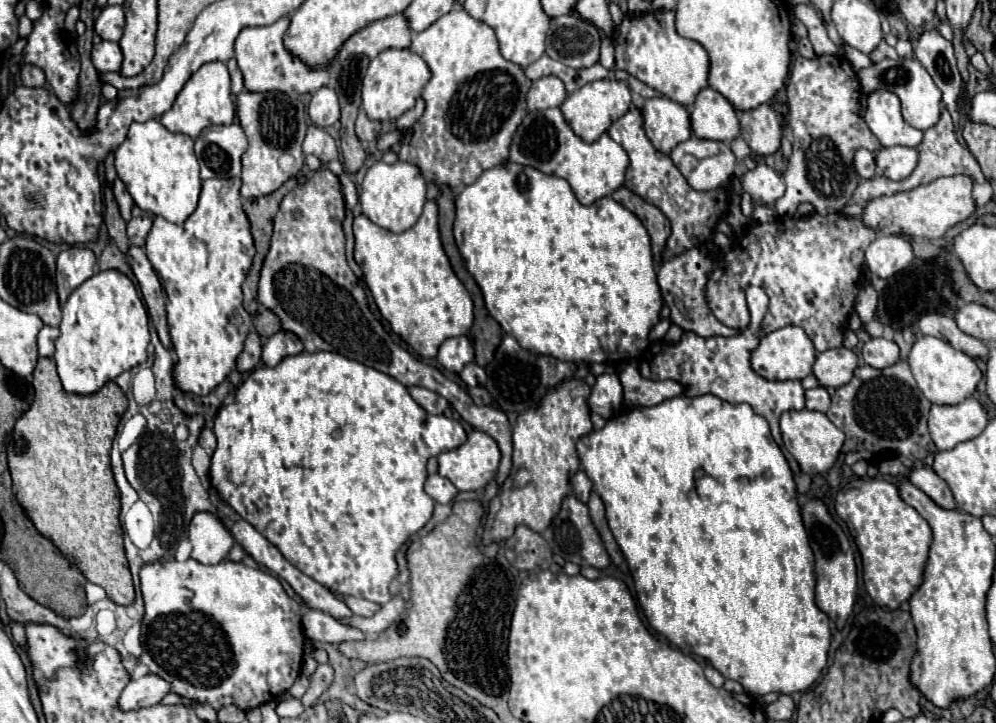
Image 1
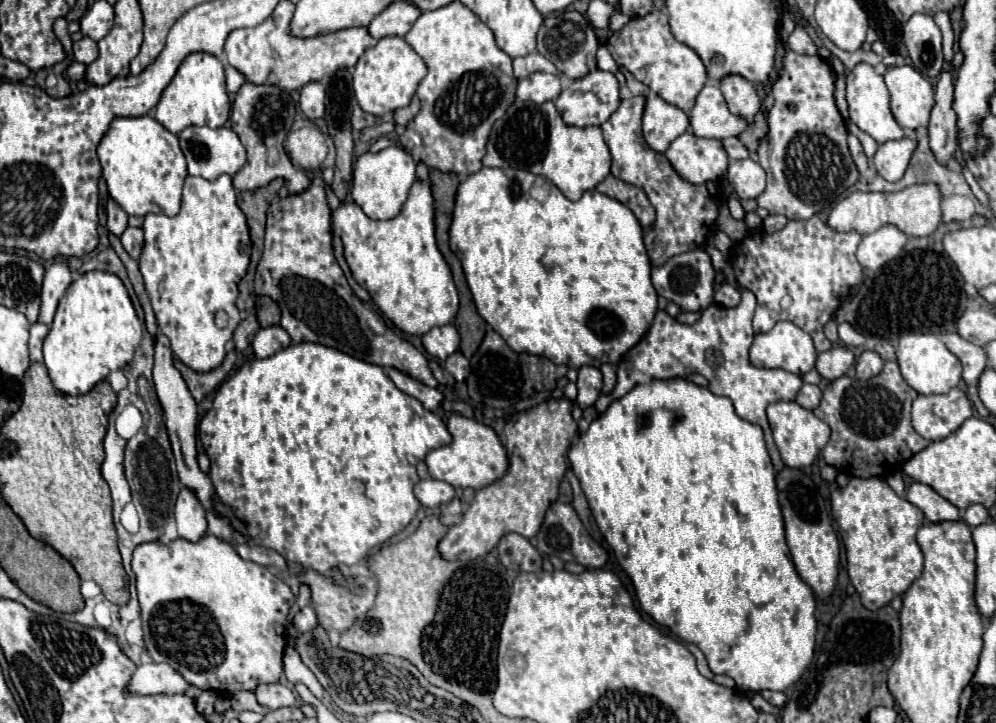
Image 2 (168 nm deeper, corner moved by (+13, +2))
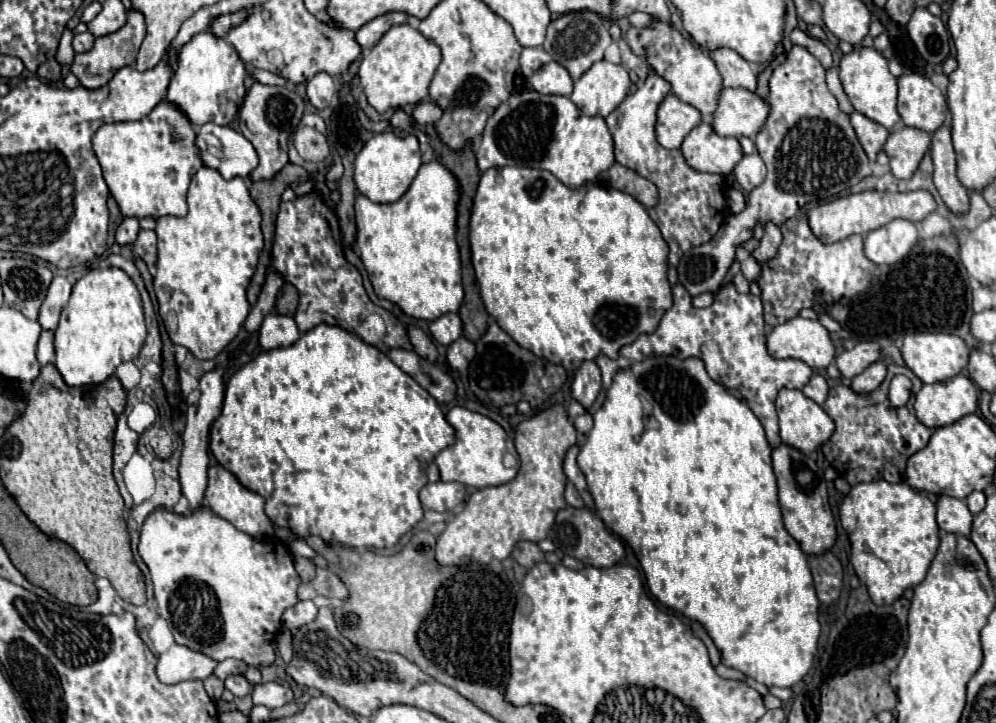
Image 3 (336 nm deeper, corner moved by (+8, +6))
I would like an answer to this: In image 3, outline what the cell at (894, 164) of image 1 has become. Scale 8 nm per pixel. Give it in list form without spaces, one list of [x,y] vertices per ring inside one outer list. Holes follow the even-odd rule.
[[[903,127],[891,131],[887,143],[885,143],[885,153],[889,157],[891,173],[897,179],[909,179],[917,171],[923,155],[929,151],[931,137],[929,133],[913,127]]]

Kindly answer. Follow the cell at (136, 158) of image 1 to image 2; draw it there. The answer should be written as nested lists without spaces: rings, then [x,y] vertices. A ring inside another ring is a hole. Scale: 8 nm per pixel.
[[[116,117],[98,145],[102,175],[110,197],[128,213],[156,213],[174,217],[180,211],[182,185],[186,179],[186,159],[178,137],[164,129],[154,117]]]

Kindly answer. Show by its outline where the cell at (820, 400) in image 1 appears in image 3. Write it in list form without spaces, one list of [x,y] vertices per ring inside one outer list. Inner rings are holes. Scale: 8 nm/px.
[[[813,375],[813,377],[809,379],[809,383],[803,387],[803,393],[805,393],[809,399],[813,399],[815,403],[819,403],[819,405],[823,405],[823,401],[825,401],[825,397],[827,397],[827,391],[829,391],[829,385],[827,385],[825,377],[821,377],[821,375]]]

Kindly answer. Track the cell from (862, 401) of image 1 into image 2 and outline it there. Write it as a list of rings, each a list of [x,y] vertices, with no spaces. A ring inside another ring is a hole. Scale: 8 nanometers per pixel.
[[[886,361],[884,369],[878,377],[874,377],[872,381],[854,381],[852,377],[844,375],[836,381],[832,381],[820,401],[820,413],[818,417],[824,419],[830,429],[832,429],[832,437],[828,441],[828,445],[822,449],[822,457],[828,465],[834,465],[838,471],[850,473],[852,477],[888,477],[894,471],[898,471],[912,455],[916,455],[918,451],[922,451],[930,441],[926,441],[924,437],[920,437],[912,423],[910,423],[910,407],[912,401],[918,397],[918,393],[902,379],[900,375],[900,367],[896,361]]]

